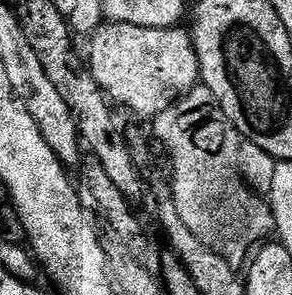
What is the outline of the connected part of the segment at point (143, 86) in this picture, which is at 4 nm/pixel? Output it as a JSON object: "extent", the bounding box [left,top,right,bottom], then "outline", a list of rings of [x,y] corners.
{"extent":[89,22,200,120],"outline":[[[124,22],[118,23],[111,29],[115,30],[100,28],[90,35],[89,65],[97,84],[116,107],[124,106],[125,109],[132,110],[133,113],[140,114],[147,120],[154,120],[158,114],[165,112],[173,103],[184,98],[190,90],[200,85],[197,48],[186,29],[142,30],[140,26]]]}

